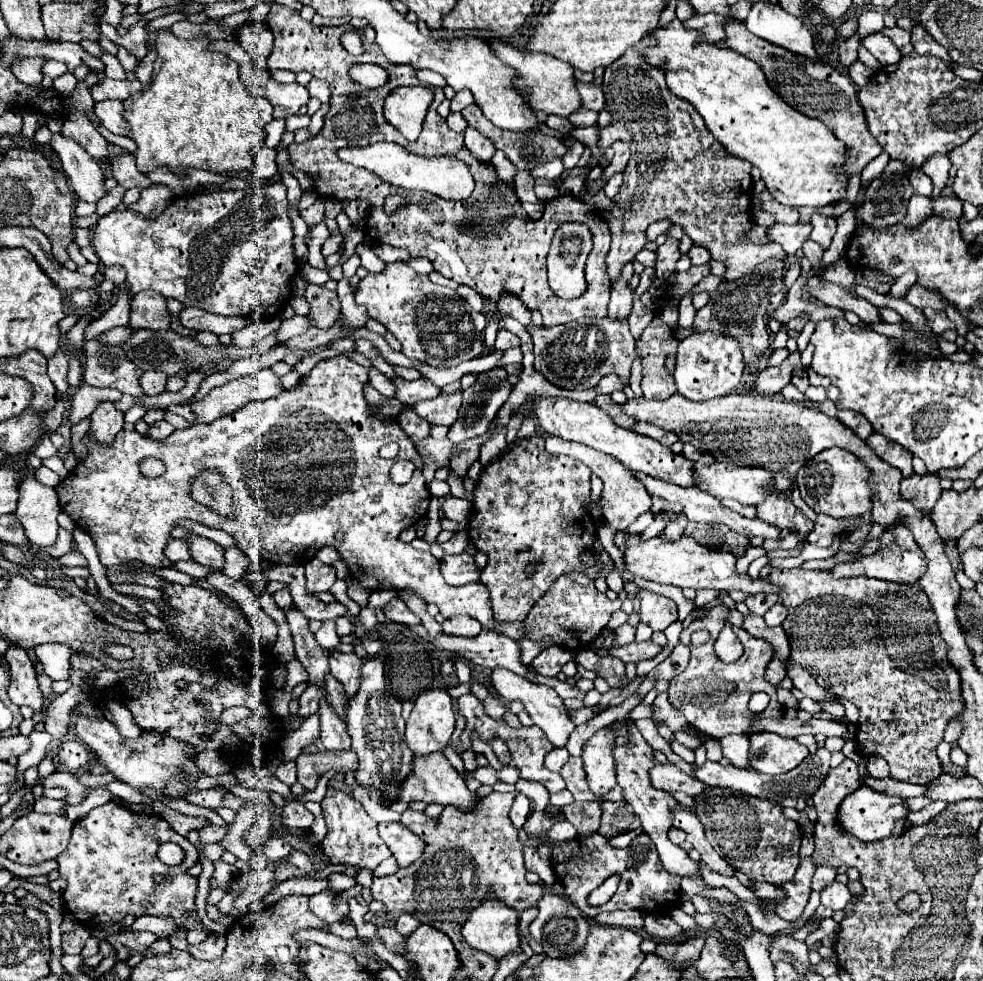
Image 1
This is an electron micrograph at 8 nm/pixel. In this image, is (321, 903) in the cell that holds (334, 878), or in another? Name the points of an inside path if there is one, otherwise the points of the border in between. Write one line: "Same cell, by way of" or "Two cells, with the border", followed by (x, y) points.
Two cells, with the border (328, 889), (334, 891), (336, 894)

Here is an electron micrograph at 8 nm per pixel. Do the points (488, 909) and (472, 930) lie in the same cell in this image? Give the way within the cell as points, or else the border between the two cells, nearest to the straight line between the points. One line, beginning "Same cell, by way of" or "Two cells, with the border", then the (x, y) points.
Same cell, by way of (479, 920)

